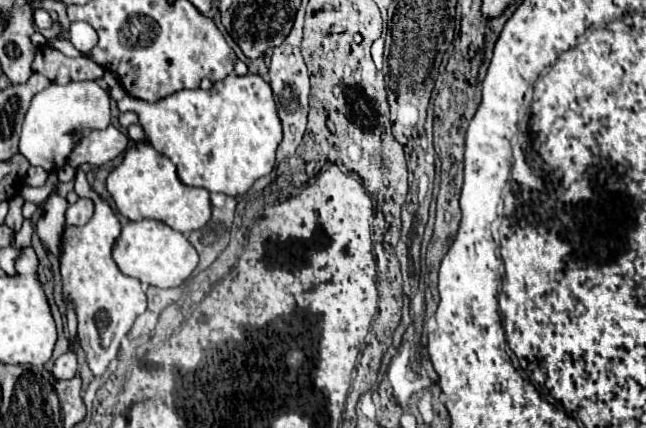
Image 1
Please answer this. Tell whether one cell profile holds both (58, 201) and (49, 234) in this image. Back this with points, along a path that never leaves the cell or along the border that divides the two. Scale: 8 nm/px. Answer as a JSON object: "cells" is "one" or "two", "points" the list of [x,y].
{"cells":"one","points":[[53,218]]}

